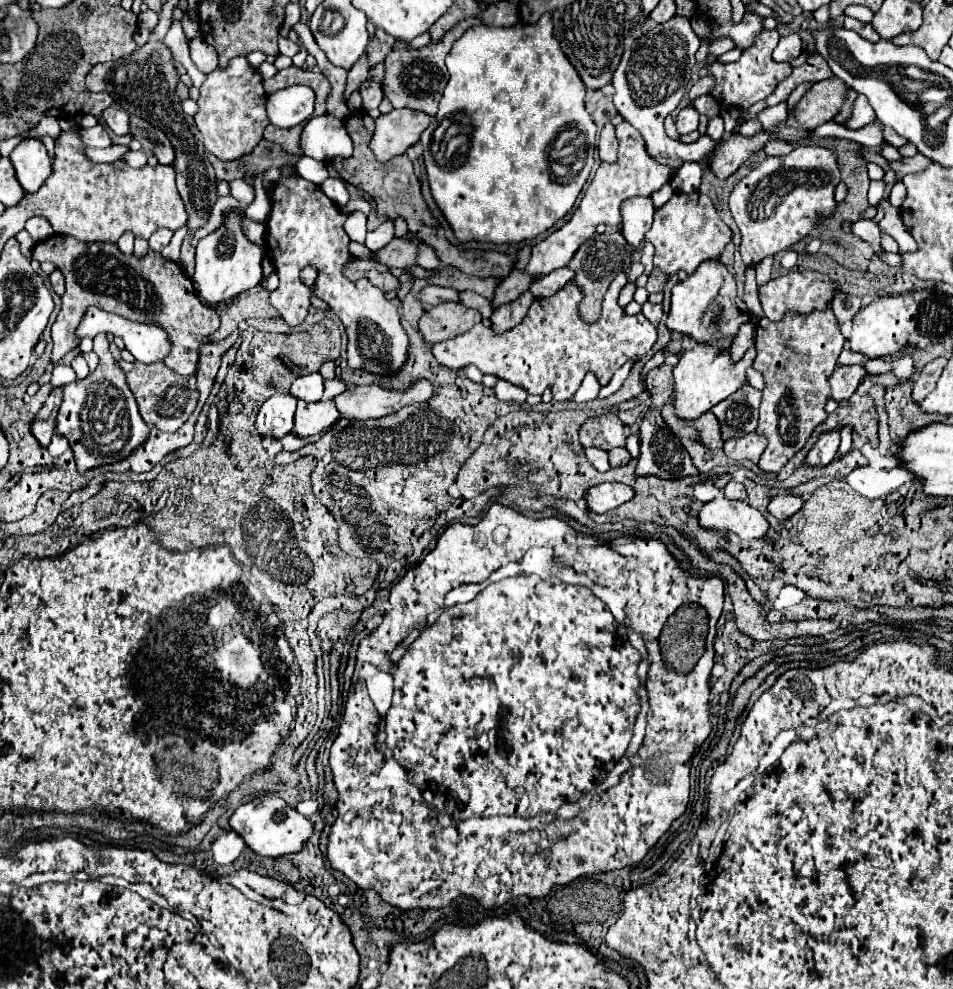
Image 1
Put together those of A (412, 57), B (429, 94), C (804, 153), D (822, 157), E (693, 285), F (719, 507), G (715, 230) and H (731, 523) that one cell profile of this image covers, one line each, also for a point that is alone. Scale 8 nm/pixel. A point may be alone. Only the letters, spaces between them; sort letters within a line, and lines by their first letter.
A B
C D
E
F H
G

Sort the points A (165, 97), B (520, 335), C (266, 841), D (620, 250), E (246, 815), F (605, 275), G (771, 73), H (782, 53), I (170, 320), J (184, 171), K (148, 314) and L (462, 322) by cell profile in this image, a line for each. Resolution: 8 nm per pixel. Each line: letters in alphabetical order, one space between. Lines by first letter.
A J
B
C E
D F
G
H
I K
L

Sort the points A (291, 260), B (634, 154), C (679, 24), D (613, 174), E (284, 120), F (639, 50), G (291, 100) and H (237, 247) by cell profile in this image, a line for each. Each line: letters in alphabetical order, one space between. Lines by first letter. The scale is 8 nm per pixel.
A
B D
C F
E G
H

